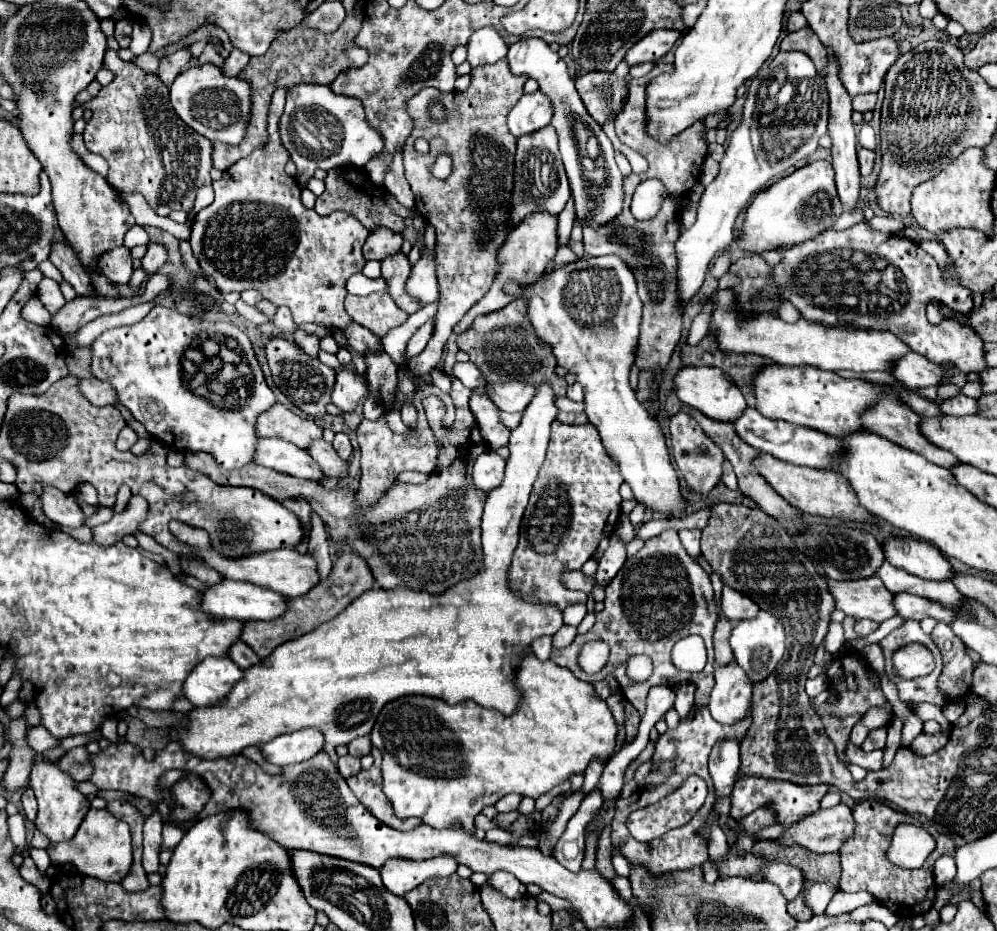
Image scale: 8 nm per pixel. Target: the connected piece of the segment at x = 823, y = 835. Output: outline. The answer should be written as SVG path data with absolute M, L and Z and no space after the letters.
M837 804L835 808L817 810L811 818L803 818L779 838L781 844L799 844L817 854L837 852L855 834L855 818L849 806Z

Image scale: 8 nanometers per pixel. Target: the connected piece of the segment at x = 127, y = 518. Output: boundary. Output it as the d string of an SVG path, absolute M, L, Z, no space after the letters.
M133 496L123 512L113 514L113 518L101 526L93 528L93 536L97 544L115 544L127 534L135 534L139 530L139 524L145 520L149 512L149 504L143 502L141 496Z

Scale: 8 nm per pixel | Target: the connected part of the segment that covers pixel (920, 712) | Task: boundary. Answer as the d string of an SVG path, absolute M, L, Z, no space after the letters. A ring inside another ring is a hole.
M919 702L919 704L913 704L911 706L911 714L915 714L919 720L937 720L943 730L949 730L949 722L945 720L945 716L941 714L941 708L933 706L933 704L925 704L925 702Z

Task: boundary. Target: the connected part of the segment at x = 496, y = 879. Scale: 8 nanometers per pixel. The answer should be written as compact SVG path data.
M495 872L487 882L495 886L499 892L503 892L507 898L521 898L527 894L525 884L507 872Z

